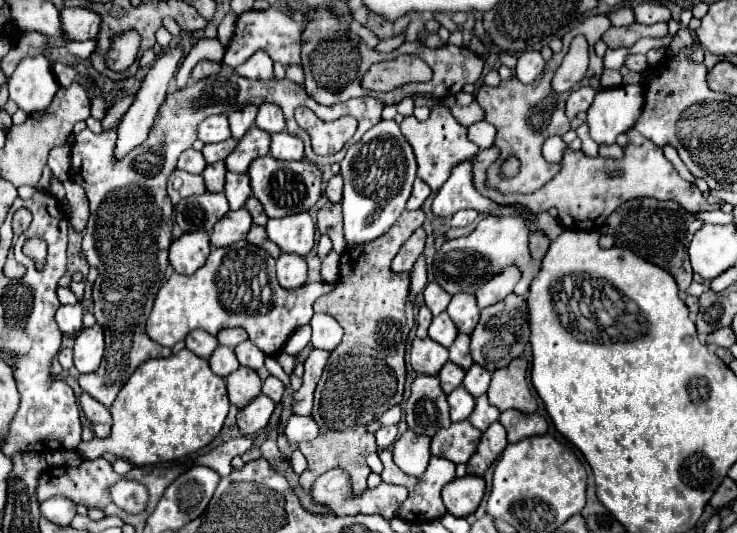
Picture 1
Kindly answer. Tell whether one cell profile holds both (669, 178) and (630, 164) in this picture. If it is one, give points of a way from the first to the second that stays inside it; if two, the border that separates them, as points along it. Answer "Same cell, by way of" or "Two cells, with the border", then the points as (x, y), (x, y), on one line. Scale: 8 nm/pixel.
Same cell, by way of (649, 171)

